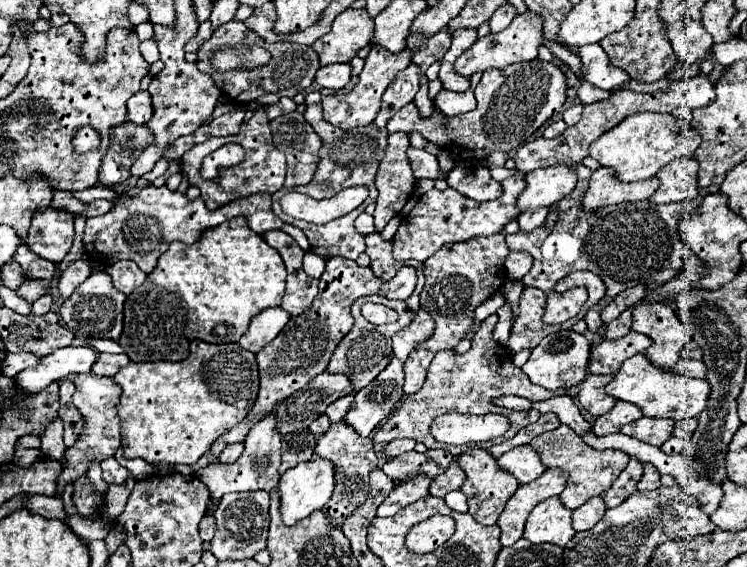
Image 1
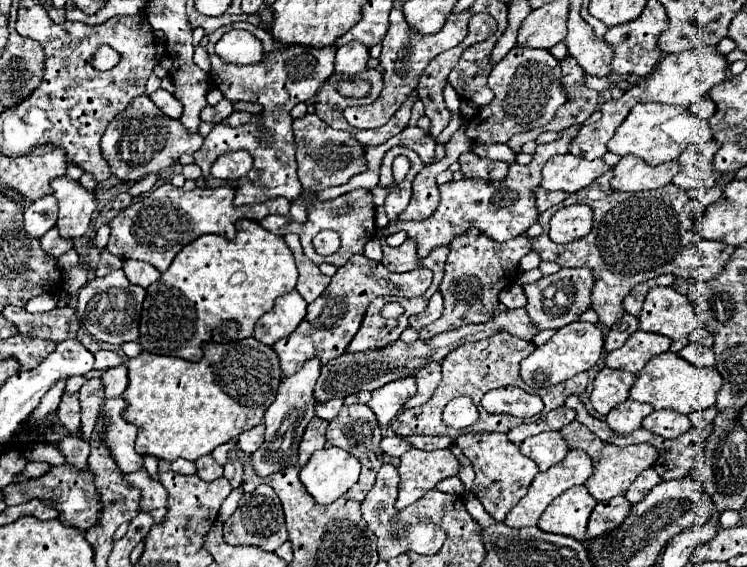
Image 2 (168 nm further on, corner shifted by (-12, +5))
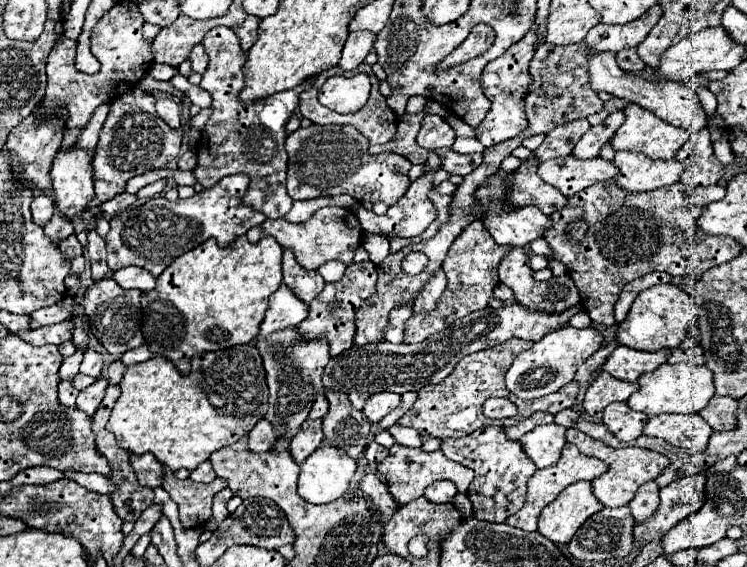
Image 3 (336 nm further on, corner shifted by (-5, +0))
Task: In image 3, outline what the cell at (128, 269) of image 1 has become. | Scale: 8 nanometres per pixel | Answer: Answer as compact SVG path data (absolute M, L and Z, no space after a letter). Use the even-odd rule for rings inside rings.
M125 267L113 271L113 279L123 287L123 289L139 289L139 291L151 291L155 287L155 277L141 269L141 267Z

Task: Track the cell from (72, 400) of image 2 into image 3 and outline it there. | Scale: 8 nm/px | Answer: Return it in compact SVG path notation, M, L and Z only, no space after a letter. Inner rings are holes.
M61 381L59 383L59 403L63 407L75 407L75 397L77 397L77 391L71 387L71 381Z

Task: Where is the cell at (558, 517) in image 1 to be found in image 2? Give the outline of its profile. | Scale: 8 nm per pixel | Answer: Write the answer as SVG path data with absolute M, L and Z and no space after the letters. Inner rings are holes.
M574 486L568 492L562 492L542 514L538 526L544 532L564 534L576 540L584 540L586 524L590 512L598 502L588 494L586 486Z

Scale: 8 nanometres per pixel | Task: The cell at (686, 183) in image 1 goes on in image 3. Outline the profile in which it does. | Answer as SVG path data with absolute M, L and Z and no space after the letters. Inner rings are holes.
M701 129L699 133L695 133L695 137L679 149L675 159L683 165L679 183L685 183L689 187L715 185L725 173L725 167L713 153L709 129Z

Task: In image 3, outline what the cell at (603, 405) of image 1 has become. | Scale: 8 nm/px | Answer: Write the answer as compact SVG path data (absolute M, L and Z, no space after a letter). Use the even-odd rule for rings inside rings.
M607 371L597 373L597 377L589 383L585 399L583 399L585 413L595 419L601 419L601 413L609 403L627 401L629 395L633 395L637 391L637 387L639 387L637 383L619 381L613 375L609 375Z

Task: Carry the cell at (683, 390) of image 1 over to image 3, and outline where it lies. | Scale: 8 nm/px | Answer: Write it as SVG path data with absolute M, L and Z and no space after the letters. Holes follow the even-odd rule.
M663 363L655 371L641 375L637 383L639 391L627 399L627 405L649 417L657 413L699 413L703 407L707 407L709 399L715 395L713 371L709 371L705 365Z

